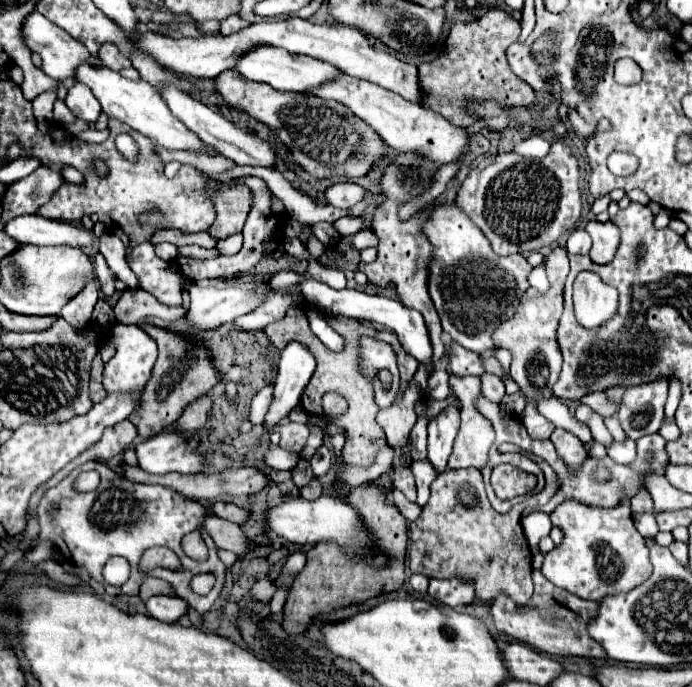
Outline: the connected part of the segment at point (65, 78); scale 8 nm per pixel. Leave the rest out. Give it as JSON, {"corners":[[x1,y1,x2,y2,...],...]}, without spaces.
{"corners":[[32,12,26,18,26,22,24,22,24,38,26,38,26,44,30,46,30,50,42,56,40,70,44,74,48,74,50,78,54,78,56,82,76,82,76,68,80,64,84,64,84,62,90,62,96,68,104,66,104,64,100,64,98,56,88,56,88,50,84,48,84,44,80,44,78,40,68,36,68,32,64,32,62,28,58,28,56,24,52,24,44,16,40,16,38,12]]}

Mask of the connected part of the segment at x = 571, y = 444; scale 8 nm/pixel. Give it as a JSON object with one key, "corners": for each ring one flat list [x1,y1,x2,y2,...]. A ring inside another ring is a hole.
{"corners":[[556,428,552,432,550,440,554,442,556,452,560,454,560,458,566,460,568,466,572,466,572,468,578,468,580,466,580,460,584,460,586,450,584,450,584,444,576,436,572,436,570,432,566,432,562,428]]}

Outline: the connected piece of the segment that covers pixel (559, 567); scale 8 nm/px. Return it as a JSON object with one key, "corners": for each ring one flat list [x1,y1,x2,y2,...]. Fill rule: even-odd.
{"corners":[[626,498,616,508,594,508,576,500,560,504,552,514,552,524,564,532,564,542,546,554,542,574,558,588,584,600,604,600,616,592,630,592,648,580,648,548,636,544,636,528]]}

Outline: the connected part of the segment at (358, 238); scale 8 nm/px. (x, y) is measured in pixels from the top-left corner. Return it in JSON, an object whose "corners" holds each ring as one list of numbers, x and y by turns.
{"corners":[[364,230,360,234,354,234,348,242,348,246,352,250,364,250,364,248,370,248,370,246,376,246,376,244,378,244,378,238,372,230]]}

